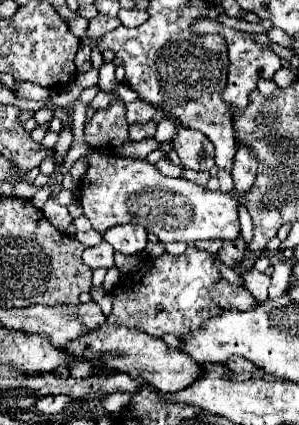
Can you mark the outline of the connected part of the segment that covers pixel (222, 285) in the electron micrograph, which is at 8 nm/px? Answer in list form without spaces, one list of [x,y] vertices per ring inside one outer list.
[[[220,280],[212,290],[210,296],[214,302],[224,310],[250,310],[256,306],[256,300],[250,296],[250,292],[244,286],[230,286],[226,280]]]

